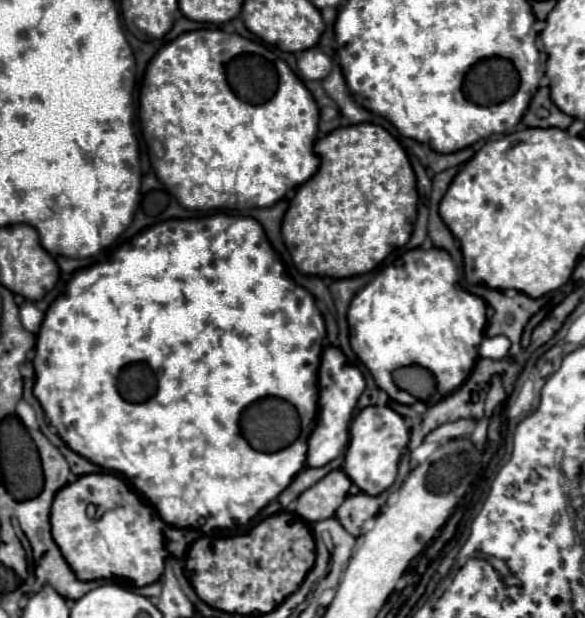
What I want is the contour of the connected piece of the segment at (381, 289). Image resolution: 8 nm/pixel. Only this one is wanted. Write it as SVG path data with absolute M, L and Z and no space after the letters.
M412 249L406 251L400 257L400 263L388 265L382 269L382 273L370 281L364 289L360 289L348 309L348 325L352 329L350 345L352 351L358 355L358 359L368 367L372 373L376 385L388 393L390 399L412 405L414 399L406 391L392 387L392 371L404 365L422 365L428 367L438 381L436 395L432 397L434 401L440 401L442 397L450 395L456 391L470 375L474 363L478 361L478 347L484 337L487 327L486 303L484 299L464 291L458 285L458 275L456 275L456 265L452 257L444 249Z

